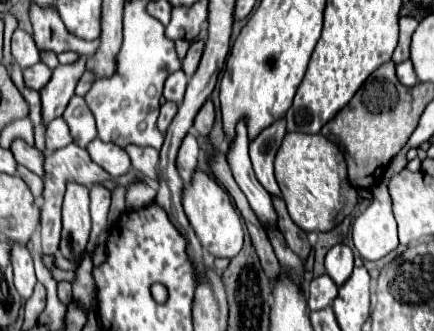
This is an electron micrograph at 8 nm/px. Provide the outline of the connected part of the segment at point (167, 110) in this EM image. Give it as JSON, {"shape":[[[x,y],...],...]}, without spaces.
{"shape":[[[166,101],[162,107],[160,107],[160,117],[158,117],[158,129],[162,131],[162,133],[166,133],[166,129],[168,129],[168,125],[172,123],[172,119],[174,119],[174,115],[178,113],[178,105],[176,103],[170,103],[170,101]]]}

